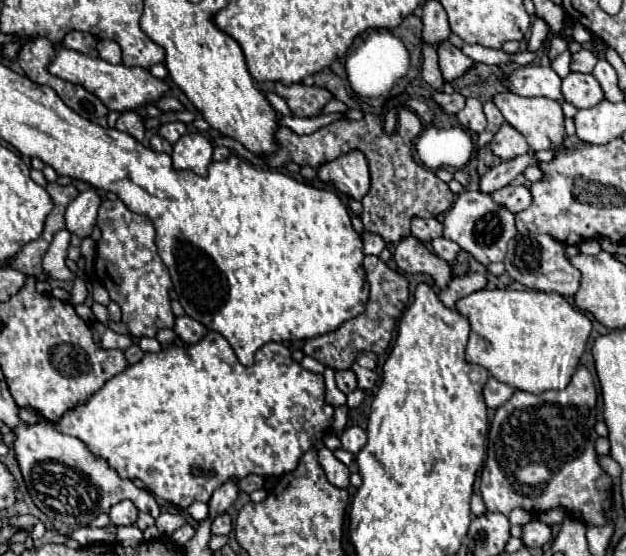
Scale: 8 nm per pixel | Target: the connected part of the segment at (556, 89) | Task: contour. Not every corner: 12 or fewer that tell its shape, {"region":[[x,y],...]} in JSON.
{"region":[[527,64],[501,76],[519,96],[563,102],[553,68]]}

